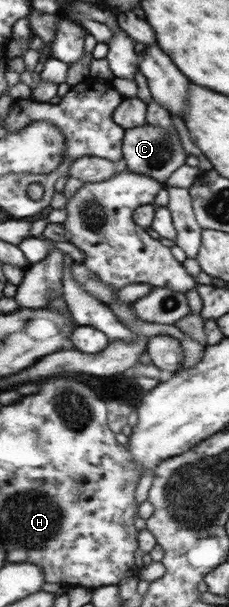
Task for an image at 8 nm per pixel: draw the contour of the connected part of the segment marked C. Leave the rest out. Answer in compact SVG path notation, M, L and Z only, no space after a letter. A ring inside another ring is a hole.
M151 123L127 130L124 137L124 164L135 174L145 174L165 184L171 174L181 165L197 167L198 157L186 156L177 133L170 133L165 127L155 126Z

